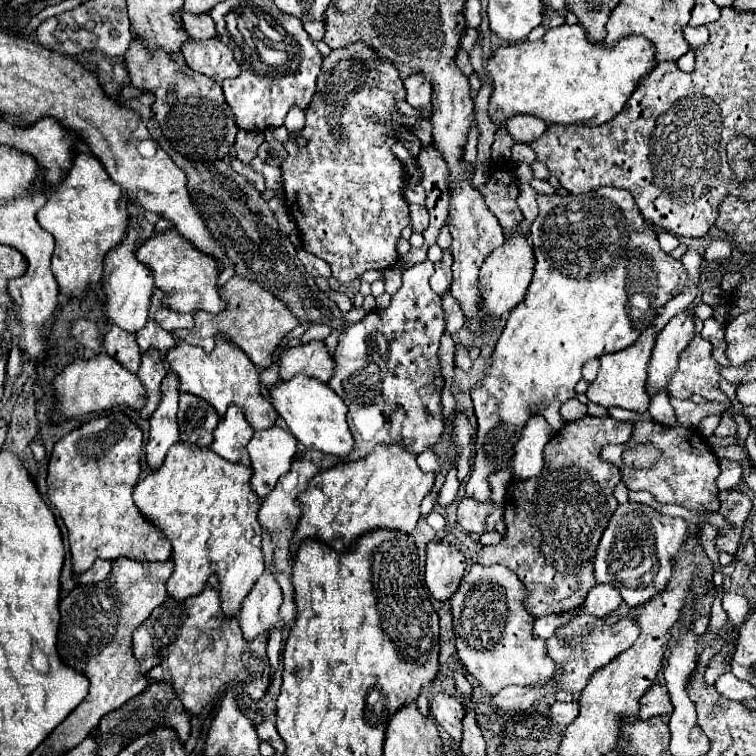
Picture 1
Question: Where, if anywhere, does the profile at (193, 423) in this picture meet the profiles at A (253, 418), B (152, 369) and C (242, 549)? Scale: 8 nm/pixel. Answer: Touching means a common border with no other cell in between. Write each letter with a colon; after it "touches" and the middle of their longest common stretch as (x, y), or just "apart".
A: touches (203, 400)
B: apart
C: touches (193, 443)

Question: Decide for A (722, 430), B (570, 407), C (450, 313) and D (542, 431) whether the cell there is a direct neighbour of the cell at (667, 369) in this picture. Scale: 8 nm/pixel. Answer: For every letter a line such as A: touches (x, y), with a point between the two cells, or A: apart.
A: apart
B: apart
C: apart
D: apart

